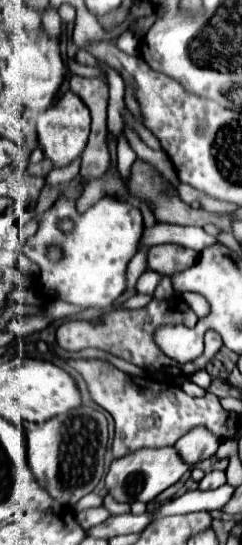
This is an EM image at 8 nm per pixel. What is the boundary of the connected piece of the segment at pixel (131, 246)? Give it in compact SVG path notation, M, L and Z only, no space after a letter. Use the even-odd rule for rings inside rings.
M103 196L93 208L89 208L85 214L79 214L75 210L75 200L67 200L67 198L59 198L45 214L39 216L39 230L35 236L27 238L27 242L23 242L23 254L33 260L39 270L41 270L41 286L55 294L59 300L81 306L81 308L109 308L127 288L127 264L129 260L135 256L137 252L137 242L143 230L143 216L137 208L131 208L125 202L119 202L115 198ZM63 220L71 220L75 226L71 232L63 232L59 228L59 222ZM49 244L57 244L63 248L65 258L61 262L49 262L45 252Z

